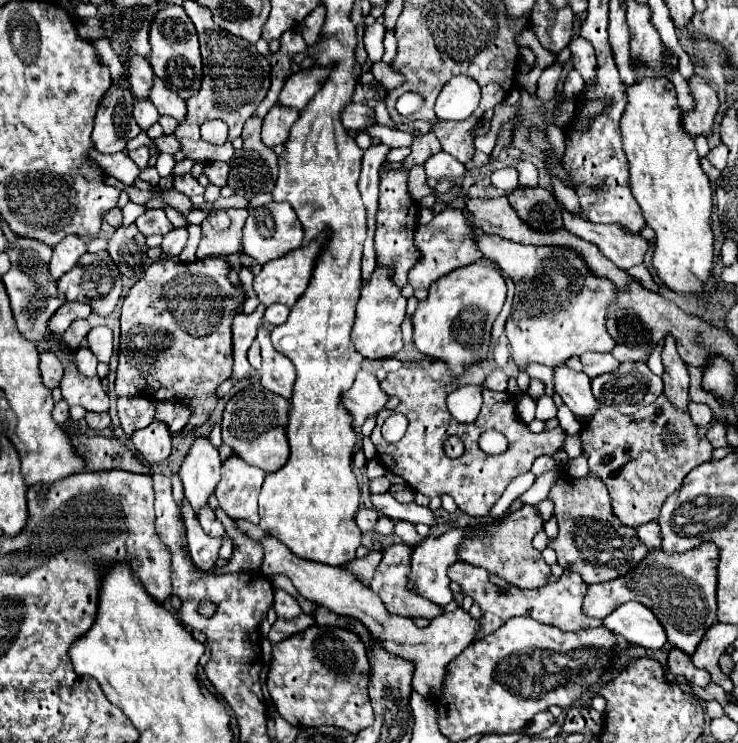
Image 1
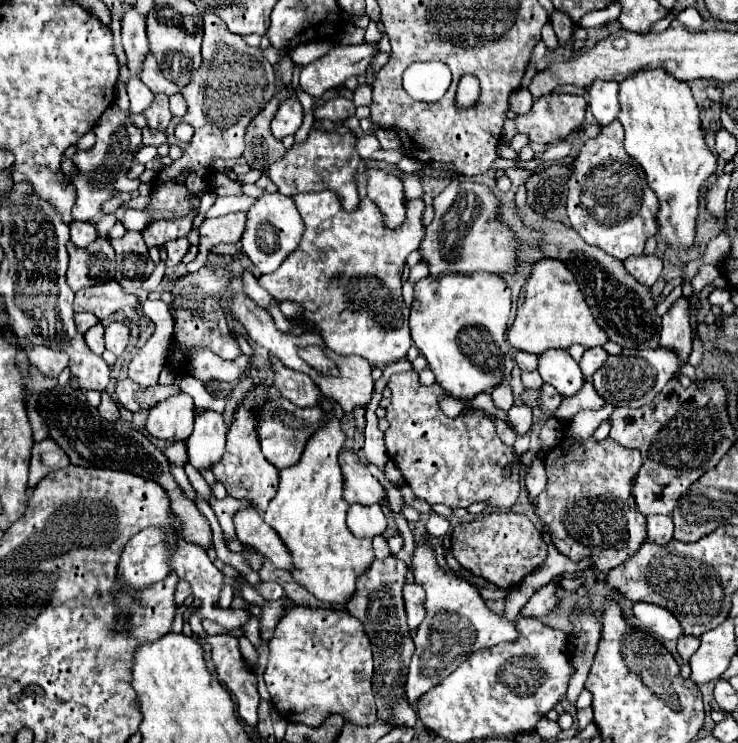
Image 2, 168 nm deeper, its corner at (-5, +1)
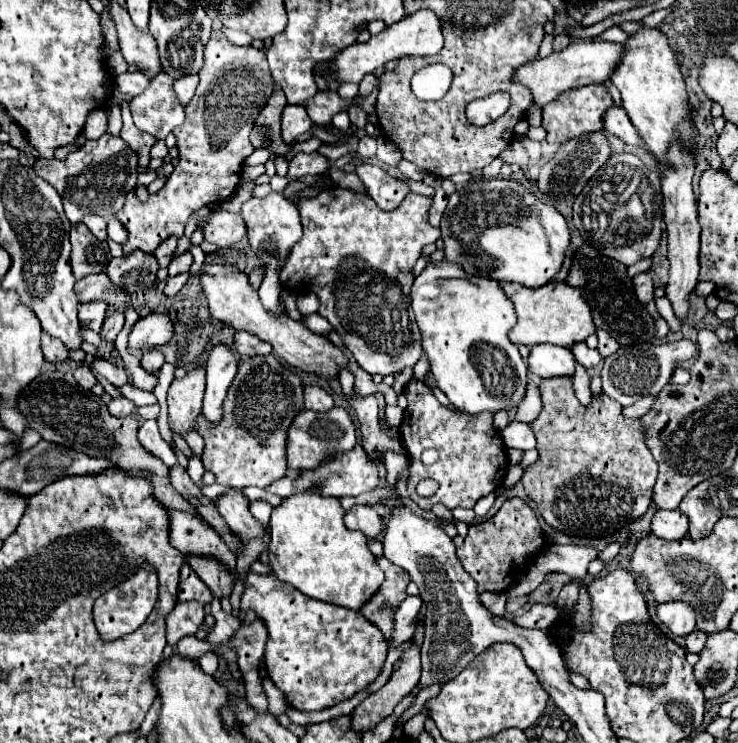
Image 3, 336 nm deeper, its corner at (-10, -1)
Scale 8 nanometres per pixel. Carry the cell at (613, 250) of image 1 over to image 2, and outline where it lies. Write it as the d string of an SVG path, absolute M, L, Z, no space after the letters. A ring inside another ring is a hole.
M631 256L629 260L625 260L625 268L637 282L653 286L661 274L663 262L657 256Z

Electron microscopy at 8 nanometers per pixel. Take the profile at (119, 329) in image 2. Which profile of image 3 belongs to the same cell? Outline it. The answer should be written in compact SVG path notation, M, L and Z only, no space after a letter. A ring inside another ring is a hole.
M148 314L142 316L128 336L130 350L150 350L164 346L172 336L172 322L164 314Z

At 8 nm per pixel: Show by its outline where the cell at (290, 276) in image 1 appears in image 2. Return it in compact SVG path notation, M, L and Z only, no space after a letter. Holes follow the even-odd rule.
M333 190L297 194L293 200L305 222L303 238L297 250L293 250L275 272L259 278L259 284L271 296L275 296L277 302L293 300L301 304L305 308L303 318L315 324L315 330L323 336L325 344L333 352L341 356L357 354L377 368L385 368L397 360L403 360L413 342L409 334L409 312L401 296L401 274L405 258L417 250L425 238L425 228L421 224L421 214L425 210L423 200L405 200L407 218L401 228L397 226L395 230L385 226L381 210L369 198L363 198L355 212L343 210L341 200Z

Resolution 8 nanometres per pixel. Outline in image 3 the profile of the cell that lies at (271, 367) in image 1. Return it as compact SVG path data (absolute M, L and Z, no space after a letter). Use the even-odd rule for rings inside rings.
M304 386L304 408L326 412L334 406L334 398L322 386Z

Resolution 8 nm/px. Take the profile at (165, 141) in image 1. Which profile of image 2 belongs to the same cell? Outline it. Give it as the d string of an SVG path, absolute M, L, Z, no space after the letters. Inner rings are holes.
M143 128L141 130L143 132L143 144L147 146L159 146L159 144L163 144L163 142L167 142L167 136L163 134L163 132L157 132L157 130L151 130L151 128Z

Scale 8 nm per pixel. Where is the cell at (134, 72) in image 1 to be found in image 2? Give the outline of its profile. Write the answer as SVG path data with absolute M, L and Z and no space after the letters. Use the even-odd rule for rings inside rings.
M131 6L123 14L123 48L127 54L127 64L133 74L139 76L141 72L141 56L149 52L147 44L147 34L145 34L145 18L139 14L135 6Z

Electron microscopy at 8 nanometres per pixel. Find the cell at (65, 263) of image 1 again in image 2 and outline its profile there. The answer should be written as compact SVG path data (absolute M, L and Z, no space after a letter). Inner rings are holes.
M71 222L69 226L71 226L71 242L77 244L79 248L85 248L87 244L99 238L93 222Z

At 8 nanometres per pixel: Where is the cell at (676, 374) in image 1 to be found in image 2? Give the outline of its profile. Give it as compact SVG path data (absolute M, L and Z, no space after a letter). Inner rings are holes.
M681 296L673 302L661 320L661 342L663 348L673 348L681 358L691 354L691 324L689 324L689 300Z

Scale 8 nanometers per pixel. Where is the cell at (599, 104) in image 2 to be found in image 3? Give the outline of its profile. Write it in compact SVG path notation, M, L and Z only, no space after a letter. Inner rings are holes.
M612 104L612 108L606 110L606 114L602 114L602 122L604 122L604 130L608 134L618 136L628 146L644 146L636 128L630 124L630 118L628 118L628 114L622 106Z

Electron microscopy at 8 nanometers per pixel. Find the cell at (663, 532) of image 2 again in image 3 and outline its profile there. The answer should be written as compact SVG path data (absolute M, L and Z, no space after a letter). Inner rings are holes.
M658 510L652 518L652 534L662 540L680 540L688 534L688 518L680 510Z

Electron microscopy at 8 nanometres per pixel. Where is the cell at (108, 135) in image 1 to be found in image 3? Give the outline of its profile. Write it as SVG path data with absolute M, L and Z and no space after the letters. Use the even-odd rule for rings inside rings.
M104 134L98 140L86 140L80 150L68 154L66 160L36 158L34 172L50 182L62 196L66 216L78 224L86 214L112 216L124 206L126 194L136 186L138 152L132 150L120 136Z

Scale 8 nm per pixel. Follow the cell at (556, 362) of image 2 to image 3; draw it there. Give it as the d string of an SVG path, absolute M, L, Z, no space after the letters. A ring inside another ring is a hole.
M540 344L532 346L528 366L538 378L572 378L576 370L576 358L562 346Z

